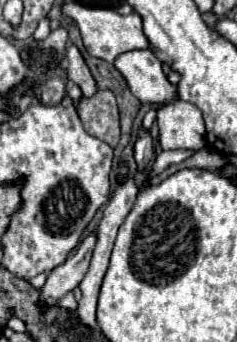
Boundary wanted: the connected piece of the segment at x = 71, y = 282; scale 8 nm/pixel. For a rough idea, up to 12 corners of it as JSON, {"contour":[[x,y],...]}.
{"contour":[[92,231],[50,271],[40,299],[58,303],[84,279],[96,247]]}

